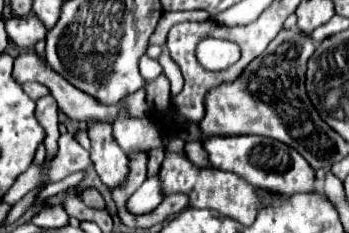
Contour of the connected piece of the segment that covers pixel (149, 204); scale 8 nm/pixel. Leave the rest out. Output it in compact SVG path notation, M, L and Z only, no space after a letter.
M159 175L147 177L145 183L129 197L129 211L137 213L137 215L149 213L149 211L153 211L163 199L165 199L165 193L163 193Z

